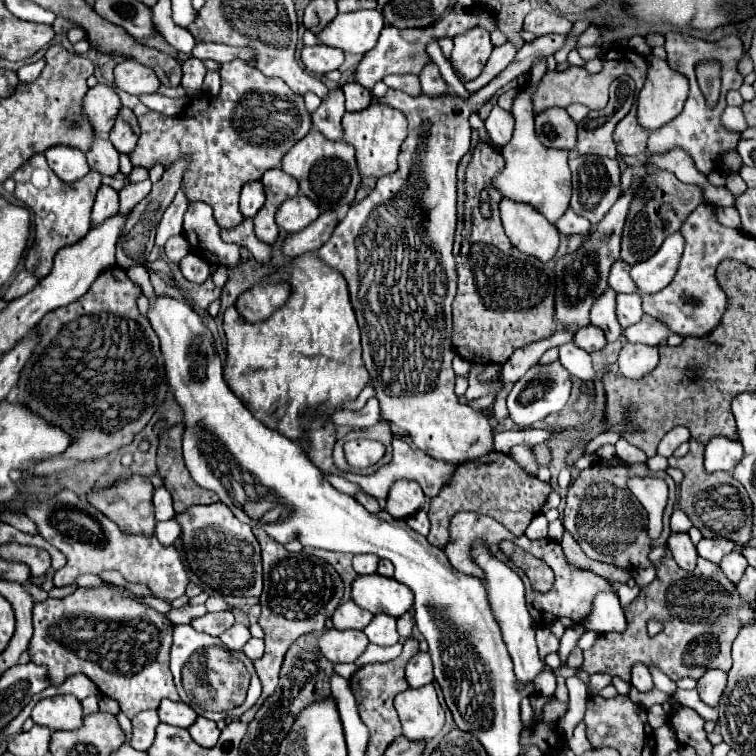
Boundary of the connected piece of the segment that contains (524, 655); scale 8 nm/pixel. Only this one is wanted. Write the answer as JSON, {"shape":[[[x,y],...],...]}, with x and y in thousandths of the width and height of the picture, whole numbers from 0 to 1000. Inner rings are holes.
{"shape":[[[628,717],[623,733],[626,733],[628,743],[642,754],[642,778],[644,778],[644,786],[647,786],[652,812],[660,820],[665,847],[668,847],[671,860],[673,860],[673,865],[679,870],[684,902],[689,907],[702,907],[702,905],[708,905],[708,897],[721,886],[721,876],[710,865],[710,852],[708,852],[708,831],[710,828],[705,825],[702,815],[700,815],[700,807],[697,807],[697,799],[694,799],[692,770],[673,749],[668,749],[657,738],[652,738],[639,717]]]}

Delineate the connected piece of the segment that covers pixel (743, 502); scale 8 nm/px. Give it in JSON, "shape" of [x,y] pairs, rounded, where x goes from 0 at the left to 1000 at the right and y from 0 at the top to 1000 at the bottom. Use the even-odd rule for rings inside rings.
{"shape":[[[911,582],[911,601],[903,606],[885,606],[885,616],[898,619],[906,632],[898,643],[898,672],[911,683],[919,698],[927,701],[933,712],[962,712],[978,722],[985,722],[993,714],[996,698],[996,669],[993,661],[964,624],[935,624],[930,616],[930,595],[933,590],[922,582]]]}

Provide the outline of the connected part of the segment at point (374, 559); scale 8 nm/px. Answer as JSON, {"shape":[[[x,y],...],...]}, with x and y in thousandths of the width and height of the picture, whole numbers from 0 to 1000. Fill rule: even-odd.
{"shape":[[[491,733],[467,735],[467,751],[472,759],[496,759],[499,746],[501,746],[501,735],[491,735]]]}

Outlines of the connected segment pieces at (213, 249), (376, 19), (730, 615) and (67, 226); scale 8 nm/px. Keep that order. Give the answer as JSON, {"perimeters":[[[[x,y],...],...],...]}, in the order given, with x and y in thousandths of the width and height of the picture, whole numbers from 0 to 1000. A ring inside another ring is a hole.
{"perimeters":[[[[271,267],[250,270],[242,291],[242,312],[247,315],[253,333],[282,352],[298,352],[306,357],[319,347],[316,325],[292,315],[292,302],[282,291],[279,272]]],[[[475,13],[464,19],[446,19],[422,45],[430,61],[451,63],[459,71],[488,69],[507,40],[507,21],[501,13]]],[[[880,738],[872,757],[869,757],[869,765],[858,775],[848,778],[845,788],[827,804],[827,815],[829,815],[829,823],[832,823],[829,836],[795,839],[790,844],[790,849],[784,852],[784,857],[771,862],[774,873],[771,873],[769,884],[776,892],[798,889],[798,892],[806,892],[806,894],[821,894],[824,899],[832,902],[835,881],[840,876],[851,876],[856,881],[858,881],[858,876],[864,876],[888,899],[898,899],[903,894],[914,894],[914,897],[925,899],[940,884],[951,884],[951,886],[962,889],[967,884],[967,849],[972,847],[972,841],[978,839],[978,833],[983,828],[991,828],[996,823],[999,804],[993,799],[983,796],[972,772],[956,759],[956,754],[948,746],[935,743],[933,738],[925,738],[919,754],[909,757],[909,754],[898,751],[890,738]],[[858,820],[872,820],[877,825],[877,833],[864,844],[856,839],[856,823]]],[[[46,204],[17,230],[17,235],[22,241],[20,259],[46,280],[46,323],[36,336],[33,352],[44,357],[52,368],[57,368],[60,362],[65,362],[75,331],[107,317],[118,307],[120,275],[126,257],[134,246],[134,230],[120,225],[112,235],[89,243],[70,230],[57,204]]]]}

